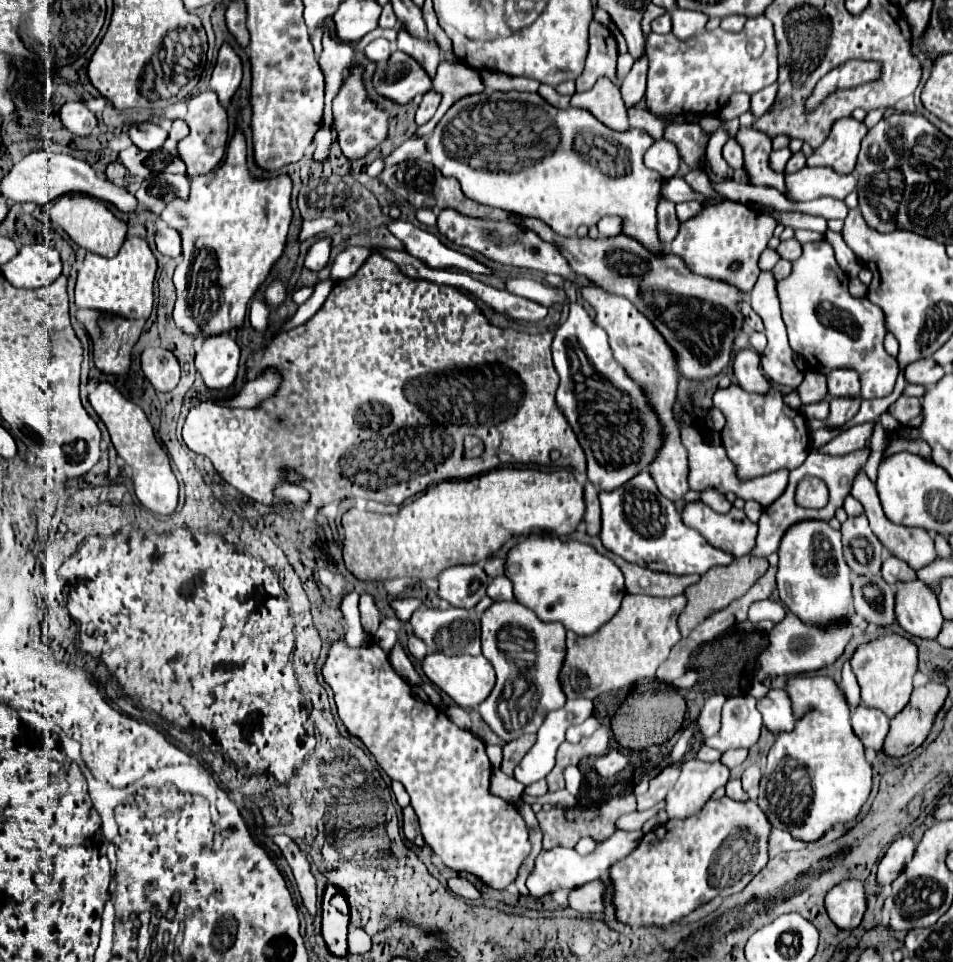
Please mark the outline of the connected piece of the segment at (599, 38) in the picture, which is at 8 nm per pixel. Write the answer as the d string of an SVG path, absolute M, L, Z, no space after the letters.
M591 22L589 26L589 54L583 74L575 80L577 92L589 90L599 78L611 78L611 82L619 84L617 80L617 40L609 32L607 26L599 22Z

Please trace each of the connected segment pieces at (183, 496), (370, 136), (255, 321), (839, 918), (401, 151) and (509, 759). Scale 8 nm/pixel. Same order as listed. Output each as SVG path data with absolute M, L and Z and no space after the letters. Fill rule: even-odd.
M169 456L169 462L171 462L171 470L173 470L173 474L175 474L175 478L177 478L177 484L179 484L177 508L175 508L175 512L173 512L173 514L177 514L177 512L181 512L181 510L183 510L183 506L185 506L185 500L187 500L187 490L185 490L185 482L183 482L183 478L181 478L181 474L179 474L179 470L177 470L177 466L173 464L171 456Z
M351 70L339 96L333 100L333 114L335 114L335 126L337 126L337 138L343 154L347 158L361 158L371 148L381 144L387 136L387 114L379 110L365 94L363 82L361 82L361 70Z
M255 298L251 302L251 326L263 332L267 328L267 316L269 316L269 306L265 304L263 298Z
M845 880L827 892L827 914L839 928L855 928L865 912L865 892L859 880Z
M413 136L405 144L401 144L389 158L385 158L385 164L397 164L401 160L415 160L421 154L427 152L427 138L423 136Z
M525 734L523 738L517 738L515 742L507 742L503 746L501 770L509 776L513 774L515 767L520 763L525 754L527 754L527 750L531 748L533 742L535 742L533 734Z

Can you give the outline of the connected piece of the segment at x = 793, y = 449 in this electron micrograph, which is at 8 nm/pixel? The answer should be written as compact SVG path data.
M737 384L719 388L713 394L713 408L721 410L725 416L721 440L739 478L751 480L779 468L793 470L805 462L809 454L807 420L783 402L783 394L775 386L771 386L767 394L751 394Z

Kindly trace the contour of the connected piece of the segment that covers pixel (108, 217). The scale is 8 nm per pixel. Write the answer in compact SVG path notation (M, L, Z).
M67 194L67 196L59 198L49 208L49 218L57 226L61 226L75 244L79 244L81 248L85 248L89 252L105 256L105 258L111 258L119 252L119 248L125 240L125 232L127 232L127 224L123 220L119 220L101 200L97 200L93 196L85 196L85 194Z

